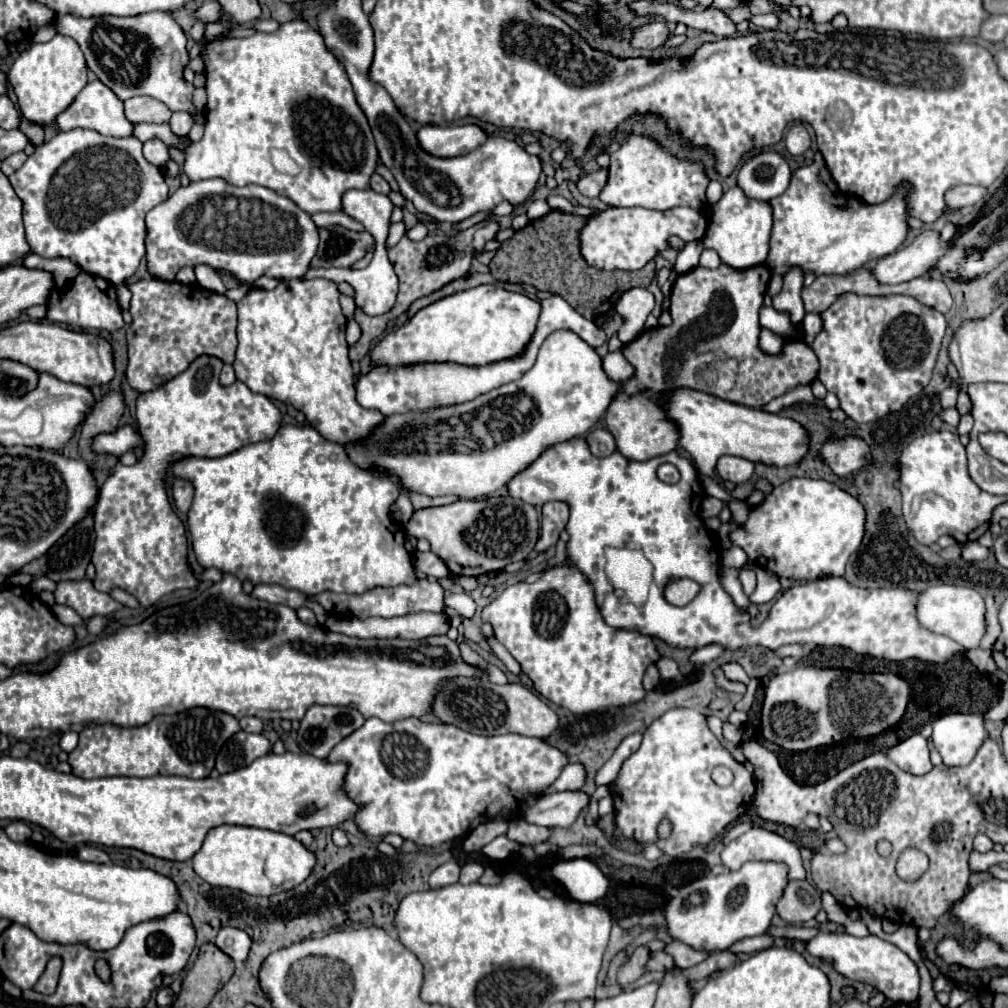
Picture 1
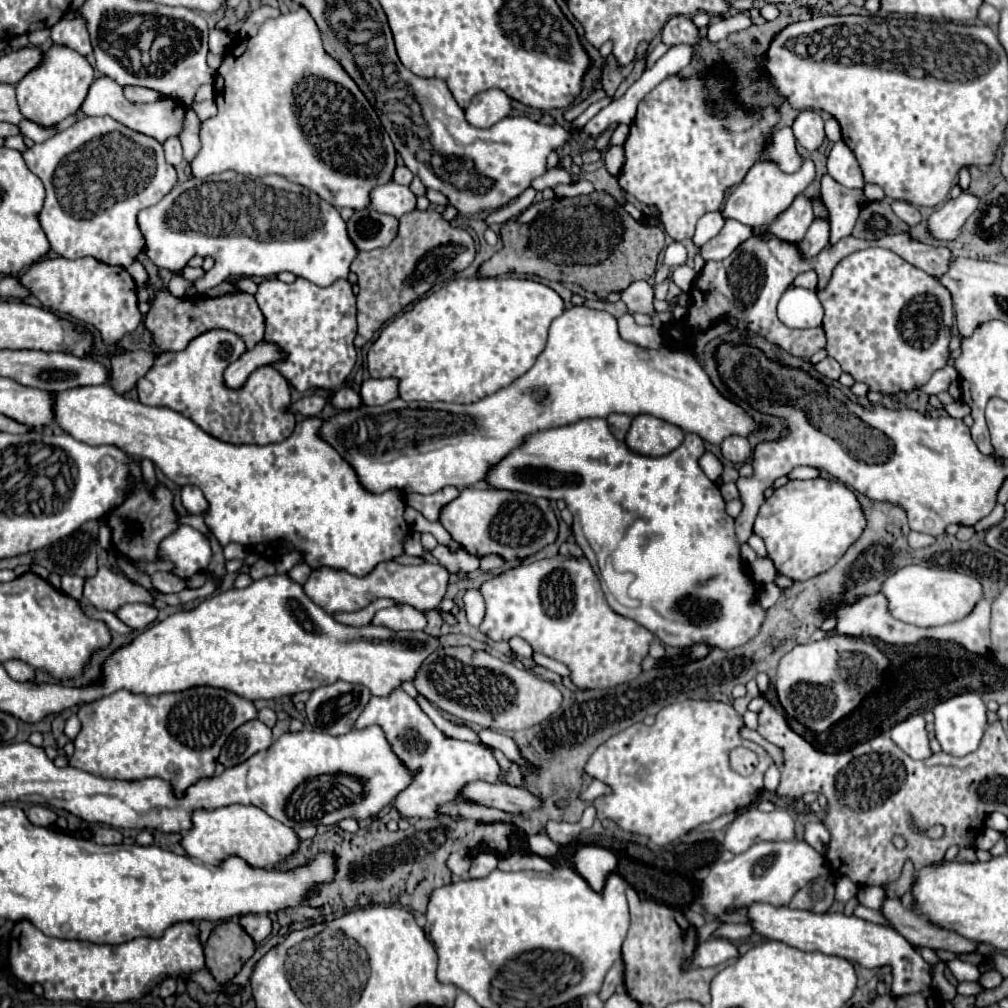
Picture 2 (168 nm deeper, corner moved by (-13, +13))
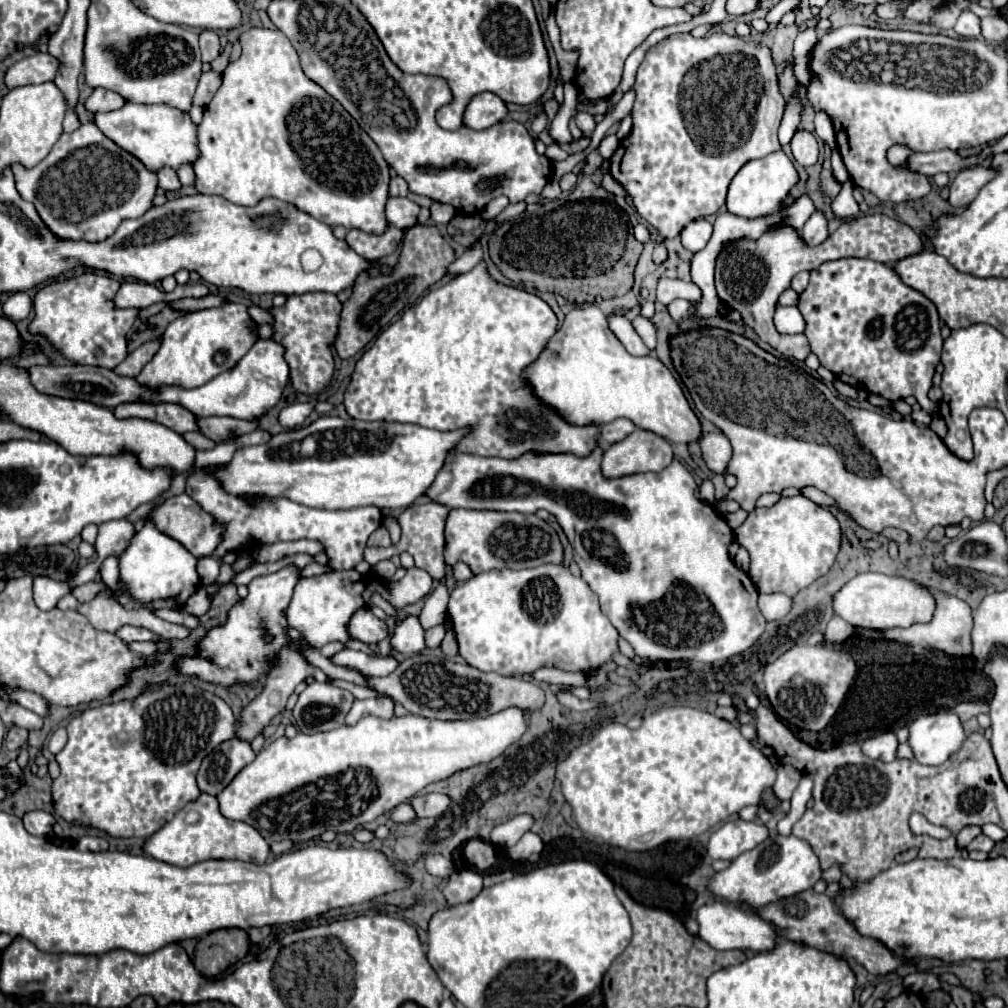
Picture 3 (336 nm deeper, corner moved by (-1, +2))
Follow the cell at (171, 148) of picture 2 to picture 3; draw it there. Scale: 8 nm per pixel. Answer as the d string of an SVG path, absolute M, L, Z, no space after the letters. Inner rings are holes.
M164 166L164 168L158 170L158 186L160 186L164 192L178 192L182 184L178 182L176 170Z

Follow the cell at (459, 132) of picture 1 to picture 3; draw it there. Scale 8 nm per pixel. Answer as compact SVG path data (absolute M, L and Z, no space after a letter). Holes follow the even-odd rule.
M482 92L482 94L476 94L472 102L466 106L464 126L472 130L486 130L498 124L506 114L508 114L508 108L506 108L506 102L502 102L502 98L490 92Z

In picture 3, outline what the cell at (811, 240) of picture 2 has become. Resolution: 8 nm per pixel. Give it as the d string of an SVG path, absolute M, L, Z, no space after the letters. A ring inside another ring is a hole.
M816 210L816 212L808 218L808 222L806 222L804 228L802 228L802 238L804 238L804 242L810 244L810 246L818 246L820 242L824 242L824 240L828 238L828 220L826 220L824 212Z

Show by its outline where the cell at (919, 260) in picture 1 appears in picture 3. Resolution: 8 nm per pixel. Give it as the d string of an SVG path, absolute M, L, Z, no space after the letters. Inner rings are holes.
M976 164L976 166L960 170L958 176L954 178L954 182L950 184L948 202L954 208L968 206L976 198L976 194L980 192L980 188L986 182L990 182L994 176L996 176L996 170L992 166L982 166L982 164Z

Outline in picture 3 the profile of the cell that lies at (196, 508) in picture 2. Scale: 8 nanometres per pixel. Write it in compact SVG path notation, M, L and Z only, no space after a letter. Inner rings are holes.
M188 494L172 496L166 502L162 502L160 506L154 506L154 510L150 512L150 520L154 522L154 526L158 530L162 530L162 534L166 534L166 536L174 538L176 542L180 542L196 558L212 556L214 550L224 540L224 524L216 522L214 516L210 516L208 512L204 512ZM192 516L196 516L196 518L192 518Z

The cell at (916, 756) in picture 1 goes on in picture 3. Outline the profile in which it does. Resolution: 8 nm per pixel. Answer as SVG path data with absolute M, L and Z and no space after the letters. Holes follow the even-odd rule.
M882 732L860 744L862 752L868 758L882 760L882 762L892 762L896 758L896 746L898 746L898 740L896 740L894 732Z

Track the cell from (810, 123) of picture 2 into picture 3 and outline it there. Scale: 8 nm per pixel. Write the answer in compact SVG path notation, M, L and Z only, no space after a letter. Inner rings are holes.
M798 130L792 138L792 154L794 154L796 162L802 164L804 168L814 166L818 162L818 154L820 154L816 136L808 130Z

